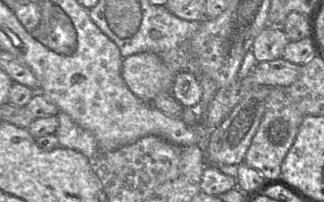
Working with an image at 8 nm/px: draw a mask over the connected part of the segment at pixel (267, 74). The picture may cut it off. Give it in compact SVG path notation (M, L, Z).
M278 58L259 62L252 70L255 84L262 86L288 87L300 74L301 65Z

